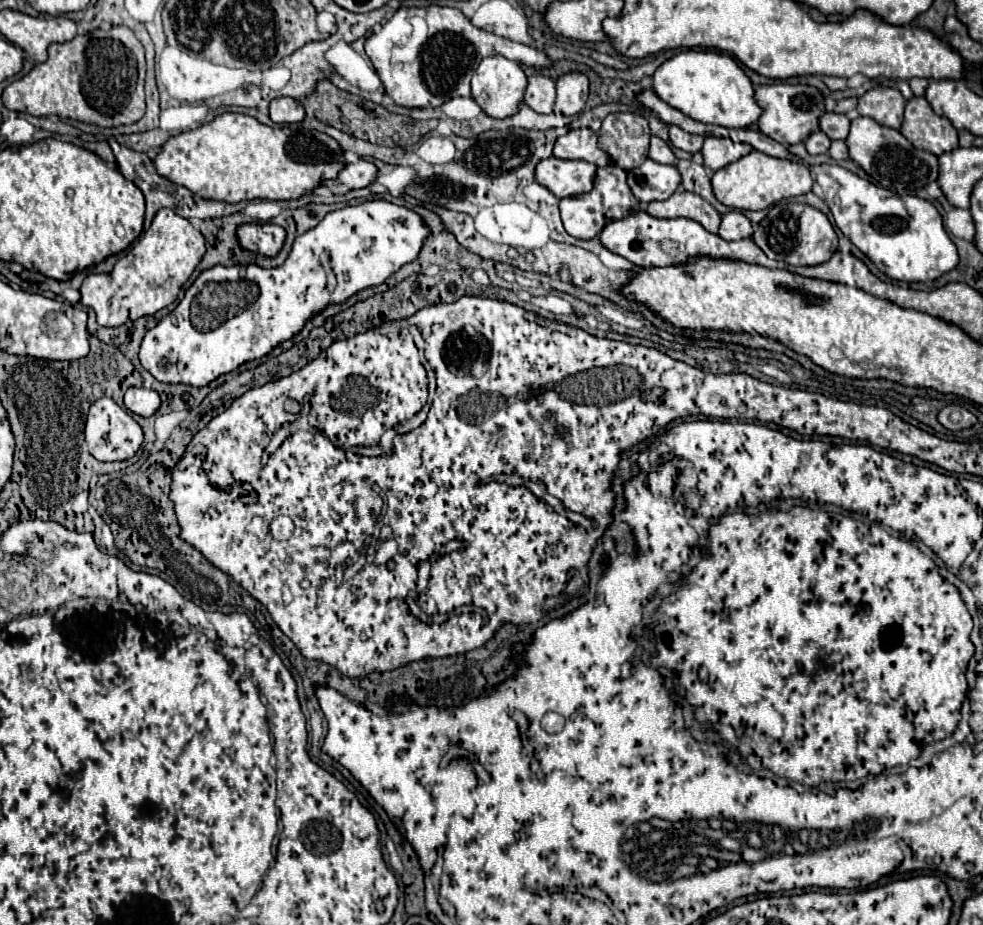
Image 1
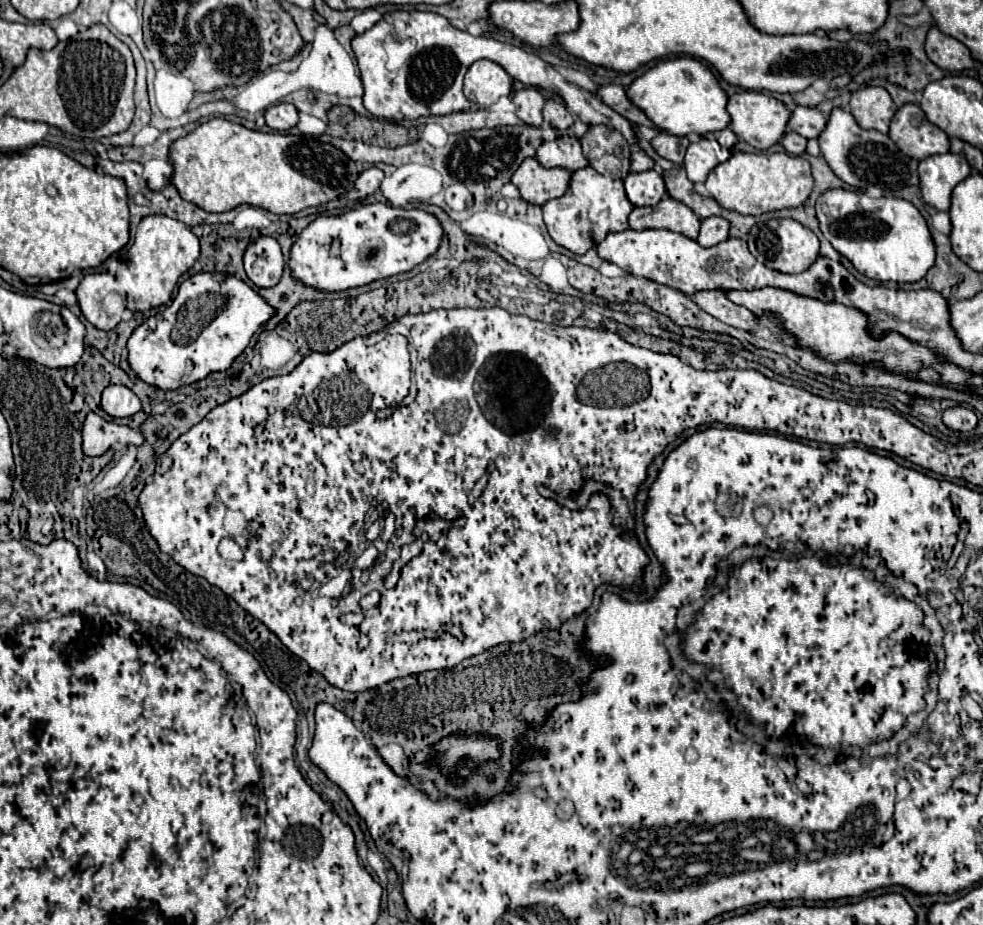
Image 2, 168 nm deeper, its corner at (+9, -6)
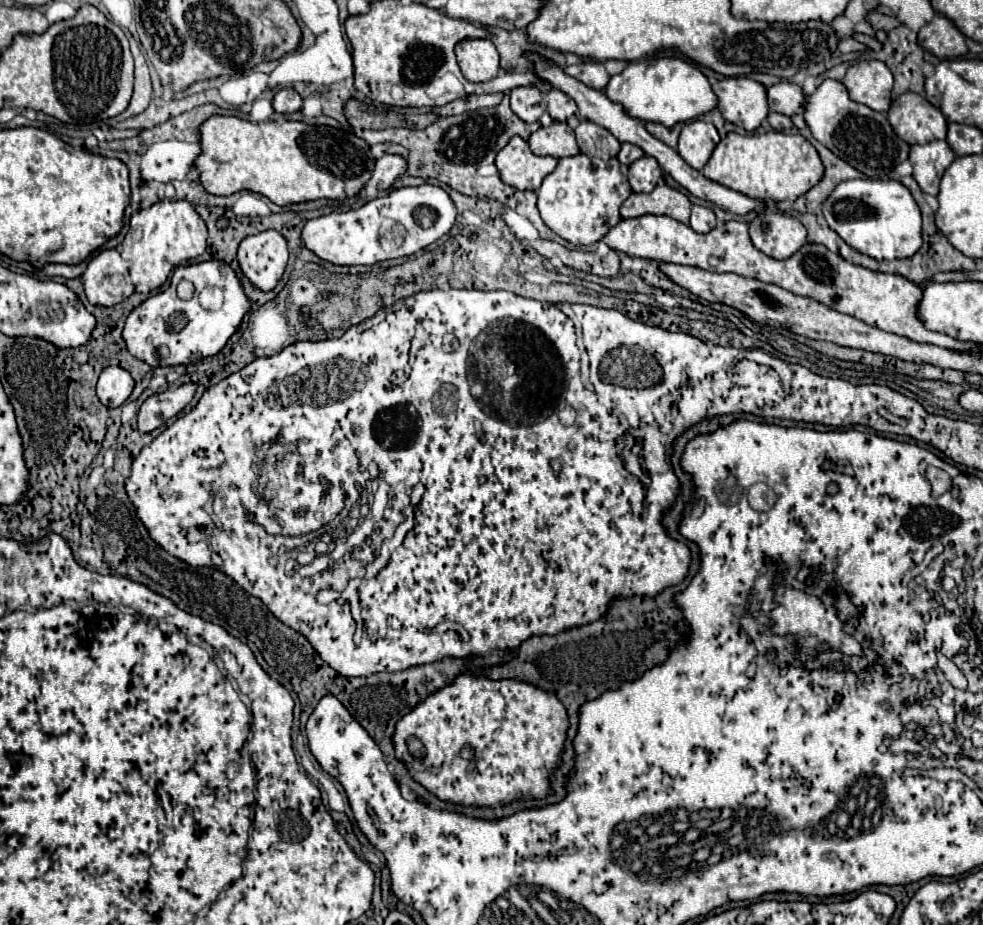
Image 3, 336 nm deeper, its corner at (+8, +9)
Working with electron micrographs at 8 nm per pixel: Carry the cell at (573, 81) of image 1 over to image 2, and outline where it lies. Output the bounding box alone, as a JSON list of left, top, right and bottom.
[543,99,573,129]

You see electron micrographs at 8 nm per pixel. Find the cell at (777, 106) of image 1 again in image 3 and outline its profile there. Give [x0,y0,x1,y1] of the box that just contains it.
[712,78,768,132]

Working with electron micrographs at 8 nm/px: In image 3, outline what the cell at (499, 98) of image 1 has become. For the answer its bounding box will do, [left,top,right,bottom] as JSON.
[454,38,500,82]

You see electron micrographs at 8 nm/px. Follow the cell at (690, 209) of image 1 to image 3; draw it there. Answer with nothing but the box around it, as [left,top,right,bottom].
[620,182,692,224]

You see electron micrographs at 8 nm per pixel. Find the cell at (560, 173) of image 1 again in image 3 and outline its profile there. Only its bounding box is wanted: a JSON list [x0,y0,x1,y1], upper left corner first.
[496,136,556,190]

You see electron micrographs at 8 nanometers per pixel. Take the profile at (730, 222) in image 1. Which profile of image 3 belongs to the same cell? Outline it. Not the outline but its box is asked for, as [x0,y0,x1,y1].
[688,206,716,232]

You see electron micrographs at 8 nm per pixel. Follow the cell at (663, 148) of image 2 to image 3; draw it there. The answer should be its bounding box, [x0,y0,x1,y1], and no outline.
[646,122,684,148]

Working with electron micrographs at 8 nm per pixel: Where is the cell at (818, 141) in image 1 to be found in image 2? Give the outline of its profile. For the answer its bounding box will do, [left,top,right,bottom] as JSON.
[781,131,807,155]

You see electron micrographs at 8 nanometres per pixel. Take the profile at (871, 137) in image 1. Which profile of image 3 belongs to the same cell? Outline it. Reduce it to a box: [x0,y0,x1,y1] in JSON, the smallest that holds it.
[802,78,910,178]

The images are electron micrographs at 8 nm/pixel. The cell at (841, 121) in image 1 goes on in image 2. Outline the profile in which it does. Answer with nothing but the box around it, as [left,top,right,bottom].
[789,107,827,139]

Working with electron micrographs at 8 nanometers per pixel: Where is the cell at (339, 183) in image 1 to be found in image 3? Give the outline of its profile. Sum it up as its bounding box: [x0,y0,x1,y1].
[370,154,408,190]

